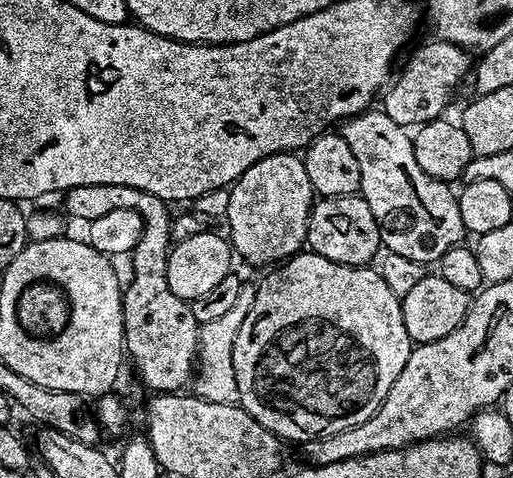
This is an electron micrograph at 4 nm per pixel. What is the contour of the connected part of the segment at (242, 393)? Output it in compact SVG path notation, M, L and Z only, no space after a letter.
M309 251L295 253L267 273L270 274L262 282L257 282L256 299L252 299L252 307L248 315L244 315L244 323L240 323L240 331L236 331L236 343L232 347L232 367L236 375L238 401L242 408L250 412L252 419L287 442L316 441L324 435L336 435L336 431L344 431L344 427L356 427L356 423L364 423L364 419L371 417L380 403L384 403L388 391L392 391L392 383L396 383L400 371L404 371L404 363L408 363L412 342L404 327L400 298L388 287L377 268L332 263L332 259L324 259L324 255Z

